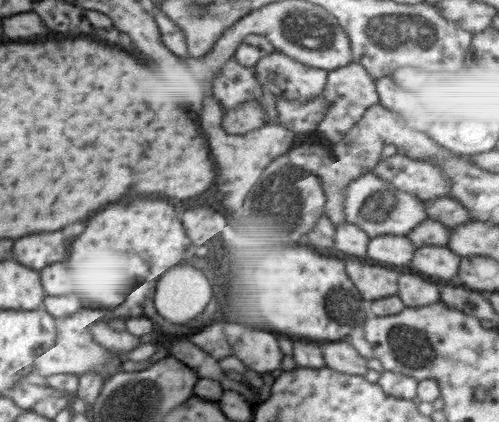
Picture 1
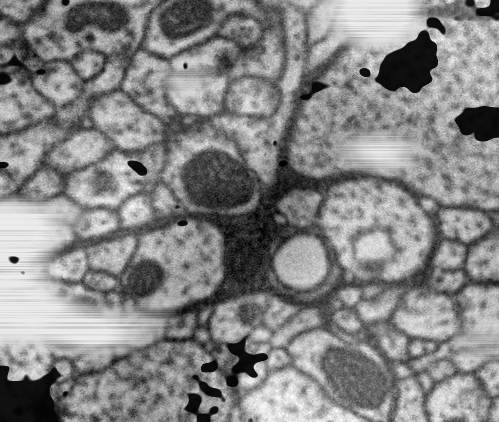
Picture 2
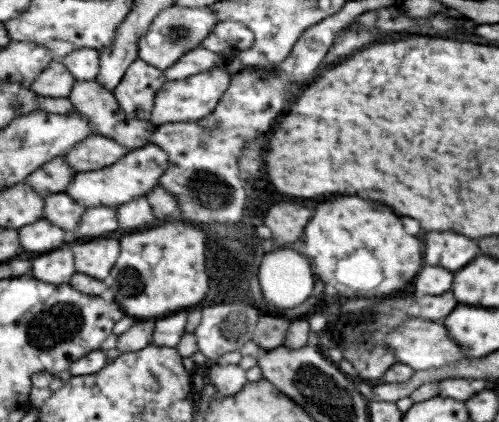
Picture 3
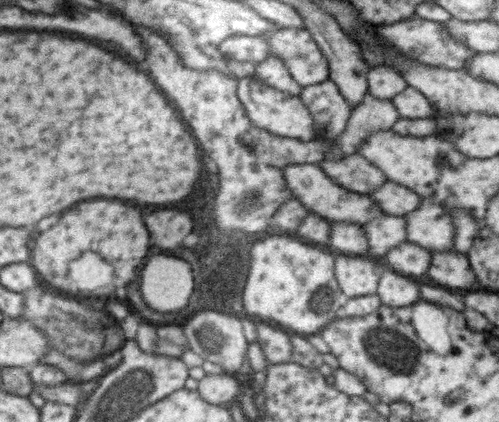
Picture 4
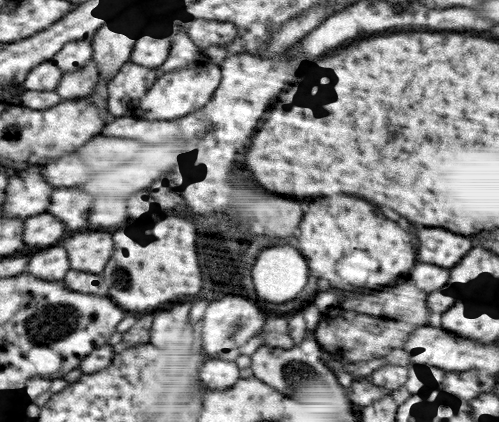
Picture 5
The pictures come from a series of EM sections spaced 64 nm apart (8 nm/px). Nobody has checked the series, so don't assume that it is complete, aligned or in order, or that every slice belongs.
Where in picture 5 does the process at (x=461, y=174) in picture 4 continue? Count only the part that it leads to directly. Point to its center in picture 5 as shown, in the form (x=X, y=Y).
(x=24, y=136)

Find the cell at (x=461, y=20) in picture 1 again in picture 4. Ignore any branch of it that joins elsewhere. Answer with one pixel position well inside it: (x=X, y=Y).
(x=488, y=37)

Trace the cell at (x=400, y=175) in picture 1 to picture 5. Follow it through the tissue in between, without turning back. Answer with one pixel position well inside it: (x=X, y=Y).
(x=101, y=154)

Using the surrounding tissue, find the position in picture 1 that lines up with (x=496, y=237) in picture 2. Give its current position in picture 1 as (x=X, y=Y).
(x=7, y=261)

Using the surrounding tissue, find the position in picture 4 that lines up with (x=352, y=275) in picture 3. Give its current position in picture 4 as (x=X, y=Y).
(x=100, y=279)

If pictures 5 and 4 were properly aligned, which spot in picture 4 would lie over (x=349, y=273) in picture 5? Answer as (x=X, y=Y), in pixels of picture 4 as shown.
(x=95, y=277)

